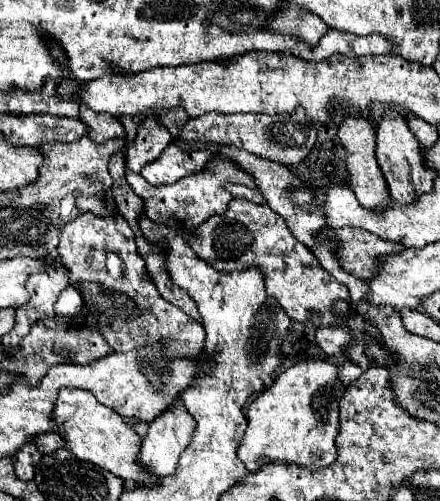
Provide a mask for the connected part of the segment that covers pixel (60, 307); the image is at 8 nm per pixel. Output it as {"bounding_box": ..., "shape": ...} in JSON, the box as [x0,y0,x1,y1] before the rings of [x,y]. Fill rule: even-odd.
{"bounding_box":[54,287,84,317],"shape":[[[66,287],[60,293],[58,301],[54,303],[54,311],[56,311],[56,315],[62,315],[62,317],[74,317],[78,313],[78,309],[82,309],[82,305],[84,305],[84,301],[74,291],[74,287]]]}

